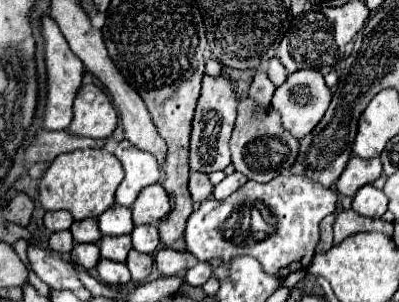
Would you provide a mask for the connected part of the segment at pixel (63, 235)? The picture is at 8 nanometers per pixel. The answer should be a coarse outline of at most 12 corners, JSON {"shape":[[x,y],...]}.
{"shape":[[56,231],[48,245],[52,251],[70,253],[74,247],[70,231]]}

